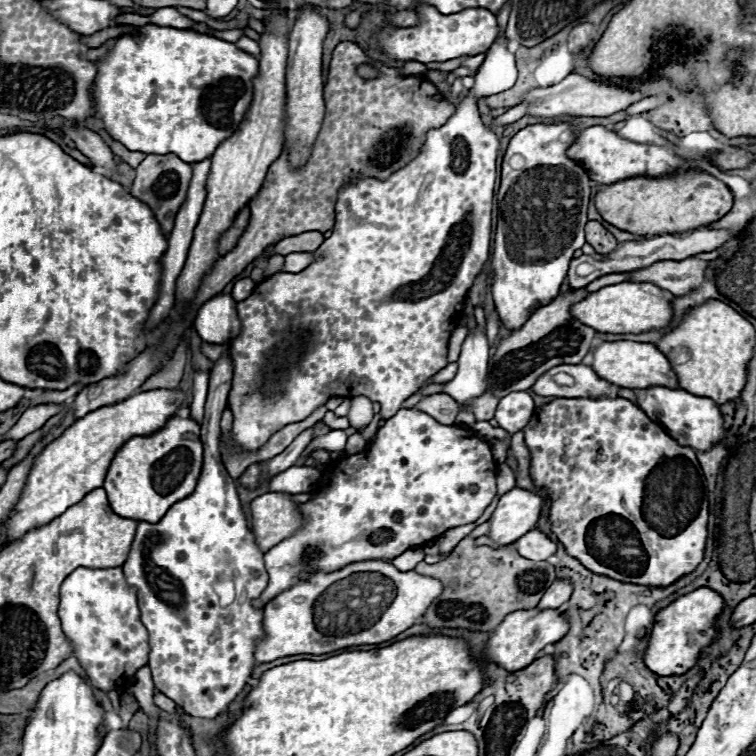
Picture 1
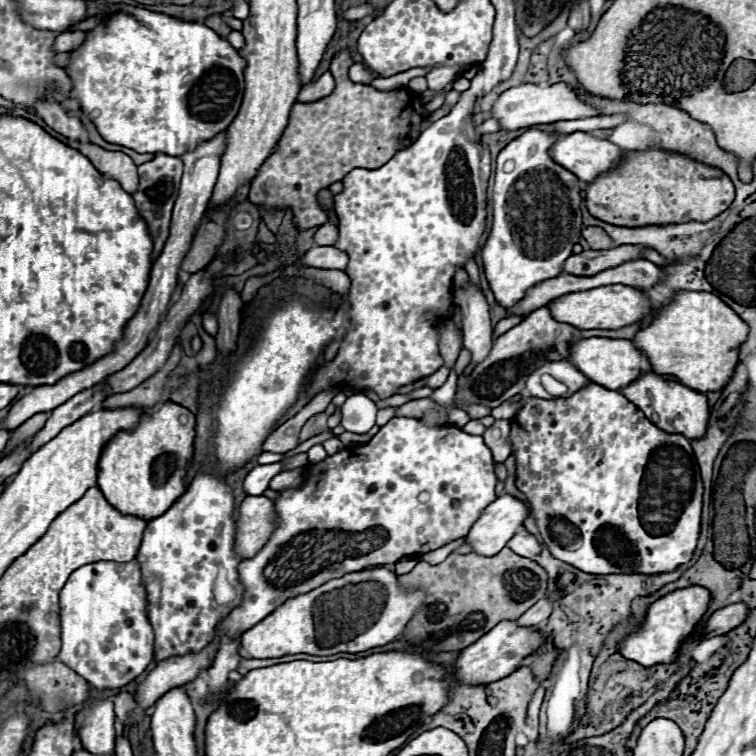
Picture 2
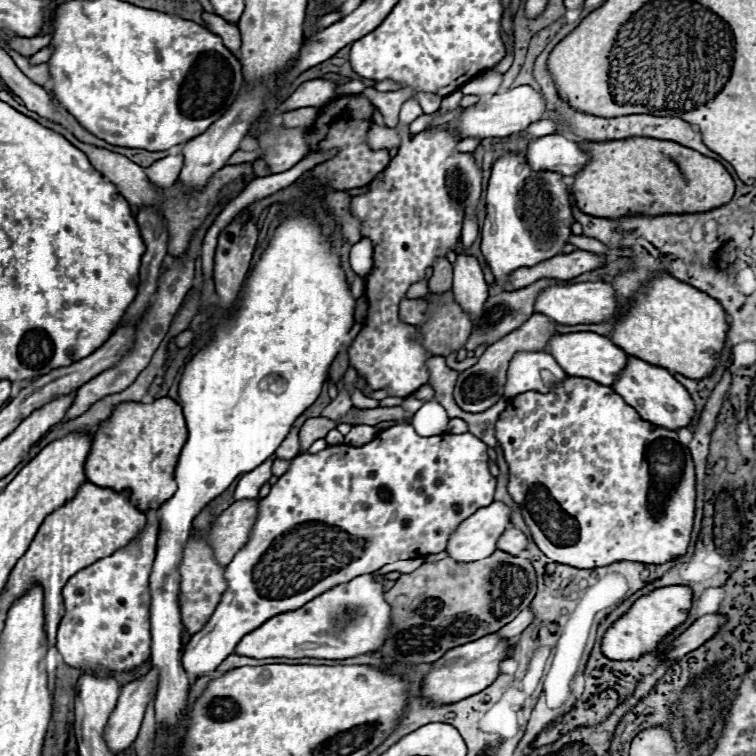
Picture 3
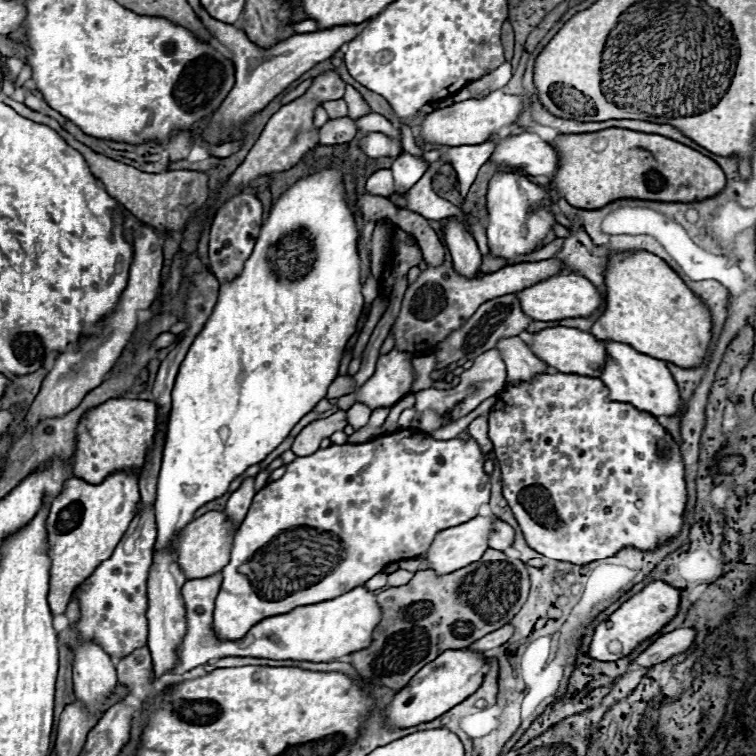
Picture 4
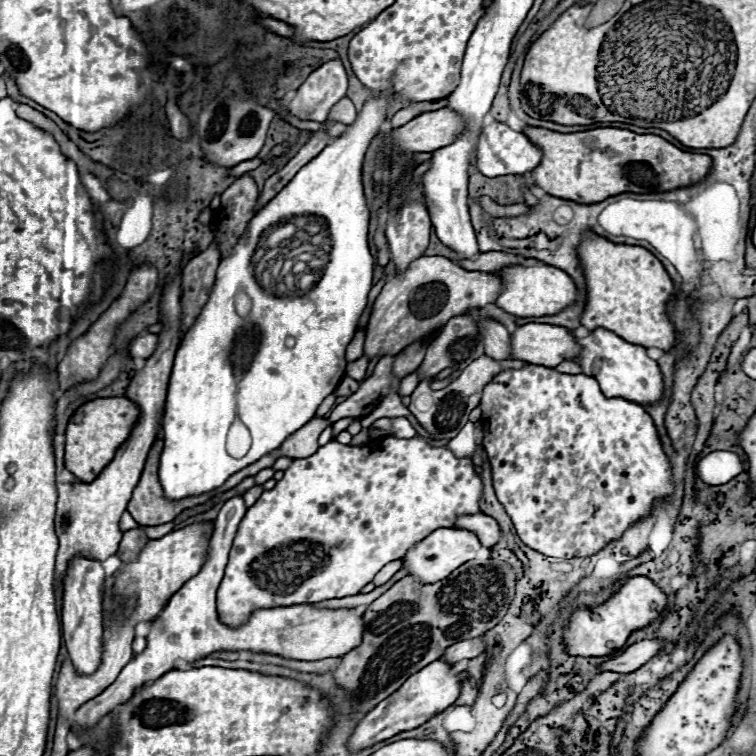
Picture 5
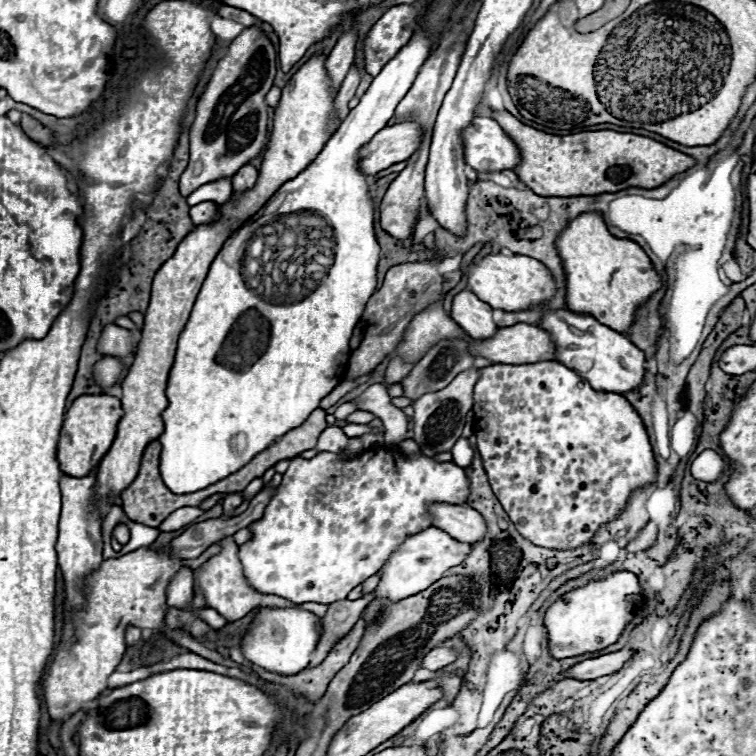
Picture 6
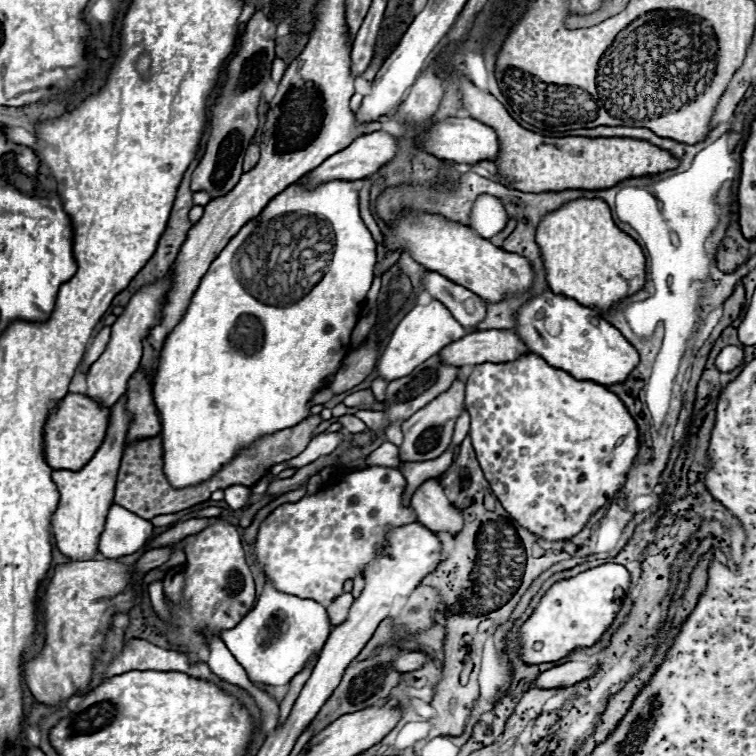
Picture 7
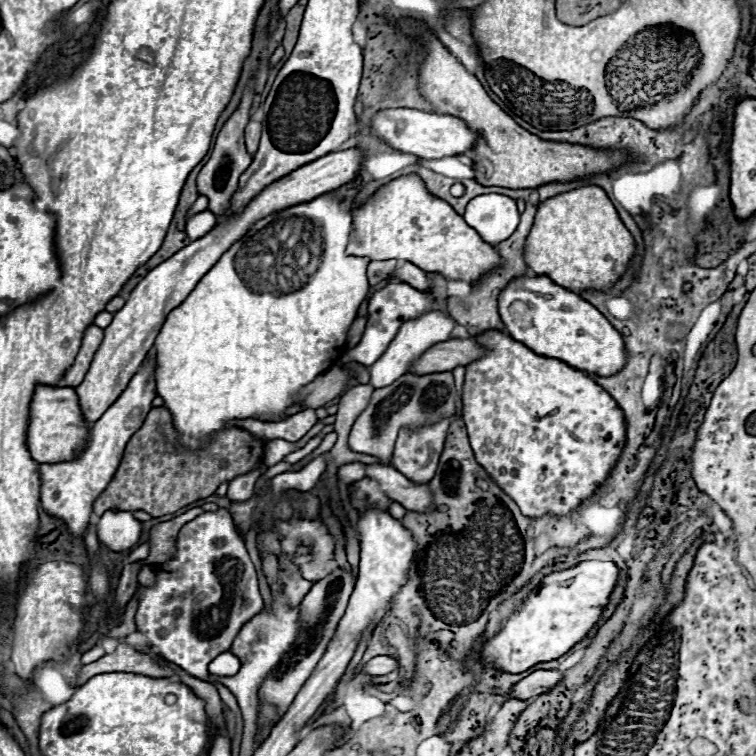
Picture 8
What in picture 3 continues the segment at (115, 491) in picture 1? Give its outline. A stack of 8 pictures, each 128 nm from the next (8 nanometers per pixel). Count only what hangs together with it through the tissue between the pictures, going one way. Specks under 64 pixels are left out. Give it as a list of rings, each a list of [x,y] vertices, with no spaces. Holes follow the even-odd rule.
[[[160,398],[152,404],[124,402],[94,432],[92,450],[86,460],[88,482],[114,492],[128,492],[130,502],[140,512],[158,510],[176,492],[174,468],[186,438],[188,430],[182,408],[172,398]]]

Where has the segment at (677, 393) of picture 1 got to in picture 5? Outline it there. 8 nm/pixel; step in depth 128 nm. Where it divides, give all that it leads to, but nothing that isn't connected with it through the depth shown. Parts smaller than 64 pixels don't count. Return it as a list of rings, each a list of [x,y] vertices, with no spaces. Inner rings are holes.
[[[596,328],[586,338],[576,338],[582,344],[582,354],[578,358],[584,374],[594,376],[608,398],[624,398],[636,404],[654,404],[664,396],[664,376],[658,362],[646,354],[644,346],[630,344],[610,330]]]

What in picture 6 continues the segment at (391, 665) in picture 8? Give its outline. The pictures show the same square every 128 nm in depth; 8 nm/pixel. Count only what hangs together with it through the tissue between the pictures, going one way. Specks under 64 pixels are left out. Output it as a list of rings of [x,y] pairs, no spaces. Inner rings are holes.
[[[434,648],[432,652],[428,652],[428,656],[424,656],[422,660],[422,666],[428,668],[428,670],[440,670],[444,668],[446,664],[454,662],[458,658],[458,652],[454,648]]]

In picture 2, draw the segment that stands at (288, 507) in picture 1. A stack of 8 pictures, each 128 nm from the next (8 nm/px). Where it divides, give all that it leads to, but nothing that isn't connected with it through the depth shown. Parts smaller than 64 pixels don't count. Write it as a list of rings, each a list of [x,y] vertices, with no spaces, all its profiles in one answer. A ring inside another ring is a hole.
[[[246,496],[240,504],[236,526],[236,552],[244,558],[256,556],[268,542],[268,536],[272,536],[272,528],[276,528],[274,500],[266,496]]]

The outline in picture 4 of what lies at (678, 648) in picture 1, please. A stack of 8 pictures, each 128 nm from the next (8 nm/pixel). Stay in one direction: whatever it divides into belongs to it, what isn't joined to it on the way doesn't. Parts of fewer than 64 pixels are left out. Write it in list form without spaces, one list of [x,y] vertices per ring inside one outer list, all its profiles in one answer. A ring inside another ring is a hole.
[[[650,582],[642,592],[634,594],[628,602],[624,602],[614,614],[610,614],[610,618],[602,624],[596,626],[594,636],[592,636],[592,644],[590,644],[590,656],[596,660],[620,660],[620,656],[628,656],[640,642],[644,642],[646,638],[654,636],[656,632],[660,632],[676,614],[678,614],[678,606],[680,606],[680,590],[666,584],[666,582]],[[612,640],[618,640],[622,644],[622,652],[614,654],[608,650],[608,644]]]

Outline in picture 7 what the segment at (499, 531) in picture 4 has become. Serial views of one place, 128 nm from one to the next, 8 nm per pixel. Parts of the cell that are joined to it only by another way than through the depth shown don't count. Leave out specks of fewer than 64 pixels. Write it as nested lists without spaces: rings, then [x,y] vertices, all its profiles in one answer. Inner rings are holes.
[[[426,480],[412,496],[412,508],[418,514],[418,522],[432,532],[456,534],[464,526],[462,512],[450,504],[436,480]]]

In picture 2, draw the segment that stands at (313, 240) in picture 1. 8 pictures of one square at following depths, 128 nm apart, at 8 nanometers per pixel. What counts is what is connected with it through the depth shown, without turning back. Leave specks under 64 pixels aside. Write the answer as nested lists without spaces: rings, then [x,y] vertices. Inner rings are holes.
[[[330,222],[320,226],[312,236],[314,244],[318,244],[318,246],[332,246],[336,242],[336,238],[338,238],[338,228],[332,226]]]

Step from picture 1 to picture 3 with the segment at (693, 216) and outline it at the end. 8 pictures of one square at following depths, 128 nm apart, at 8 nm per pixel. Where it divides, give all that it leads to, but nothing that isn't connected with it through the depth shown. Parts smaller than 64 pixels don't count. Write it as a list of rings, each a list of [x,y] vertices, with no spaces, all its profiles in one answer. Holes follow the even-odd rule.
[[[626,138],[626,140],[610,140],[610,142],[586,142],[582,144],[584,150],[590,152],[590,162],[584,166],[582,172],[578,172],[574,176],[574,184],[572,184],[572,196],[576,200],[576,206],[582,210],[582,212],[588,212],[590,216],[598,216],[598,218],[622,218],[622,216],[634,216],[634,214],[644,214],[644,216],[660,216],[664,212],[668,214],[694,214],[694,212],[708,212],[708,210],[714,210],[714,208],[720,208],[724,204],[728,204],[734,196],[734,180],[732,176],[726,172],[726,168],[708,158],[708,156],[702,156],[700,152],[692,150],[692,148],[686,148],[686,146],[680,146],[676,142],[668,142],[668,140],[656,140],[656,138]]]

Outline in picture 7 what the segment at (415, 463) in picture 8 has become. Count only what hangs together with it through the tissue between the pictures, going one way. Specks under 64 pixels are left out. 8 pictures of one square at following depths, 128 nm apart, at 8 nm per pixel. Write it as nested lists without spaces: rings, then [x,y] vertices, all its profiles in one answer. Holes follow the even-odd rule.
[[[454,380],[454,384],[446,392],[436,396],[436,400],[428,402],[424,408],[420,408],[416,414],[412,414],[402,424],[402,432],[404,432],[404,442],[400,446],[402,448],[400,450],[400,460],[402,462],[434,460],[434,458],[438,458],[440,454],[444,454],[448,450],[448,446],[452,442],[456,418],[464,410],[464,388],[466,388],[466,382]]]

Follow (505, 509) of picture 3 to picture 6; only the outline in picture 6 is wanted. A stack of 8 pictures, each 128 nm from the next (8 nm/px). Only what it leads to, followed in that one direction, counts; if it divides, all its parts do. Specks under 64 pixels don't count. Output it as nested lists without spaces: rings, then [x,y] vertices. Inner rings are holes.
[[[426,528],[414,536],[408,536],[402,546],[390,556],[390,560],[380,568],[382,578],[376,586],[376,598],[390,598],[390,600],[402,600],[416,592],[422,592],[436,580],[440,580],[446,570],[454,568],[456,564],[462,564],[466,556],[470,554],[470,544],[462,544],[448,536],[440,528]]]

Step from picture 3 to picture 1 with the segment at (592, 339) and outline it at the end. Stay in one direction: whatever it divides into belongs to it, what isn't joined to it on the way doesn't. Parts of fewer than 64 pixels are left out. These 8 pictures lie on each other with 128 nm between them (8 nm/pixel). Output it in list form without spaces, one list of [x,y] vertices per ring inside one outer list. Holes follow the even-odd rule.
[[[622,340],[622,342],[602,342],[598,348],[592,350],[592,364],[594,372],[608,380],[610,384],[618,388],[650,388],[650,386],[668,386],[668,388],[678,388],[678,376],[674,374],[668,358],[648,342],[632,342],[632,340]]]

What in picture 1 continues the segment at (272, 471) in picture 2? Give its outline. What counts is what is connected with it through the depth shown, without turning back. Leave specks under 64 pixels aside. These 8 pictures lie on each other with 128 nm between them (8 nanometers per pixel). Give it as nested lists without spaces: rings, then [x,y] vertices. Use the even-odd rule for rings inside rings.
[[[332,430],[332,432],[328,432],[326,436],[316,438],[316,440],[310,444],[310,448],[302,454],[302,458],[308,456],[314,448],[324,448],[324,450],[330,450],[330,452],[340,452],[340,450],[346,446],[346,438],[348,438],[348,434],[346,434],[344,430]]]

